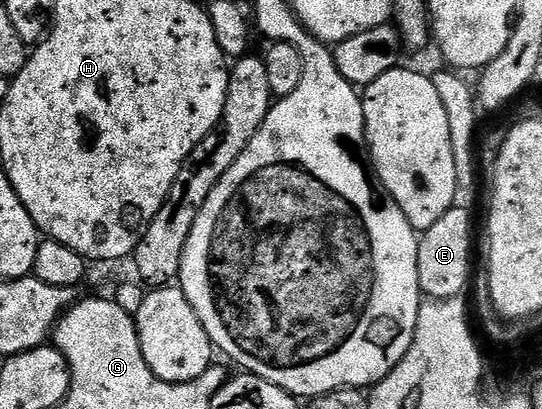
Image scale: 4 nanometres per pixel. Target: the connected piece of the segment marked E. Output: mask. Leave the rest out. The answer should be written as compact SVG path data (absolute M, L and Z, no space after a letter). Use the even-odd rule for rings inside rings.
M454 207L434 223L434 227L419 234L418 247L418 283L421 294L434 301L449 301L451 297L460 297L468 285L468 276L472 273L472 217L461 207Z

